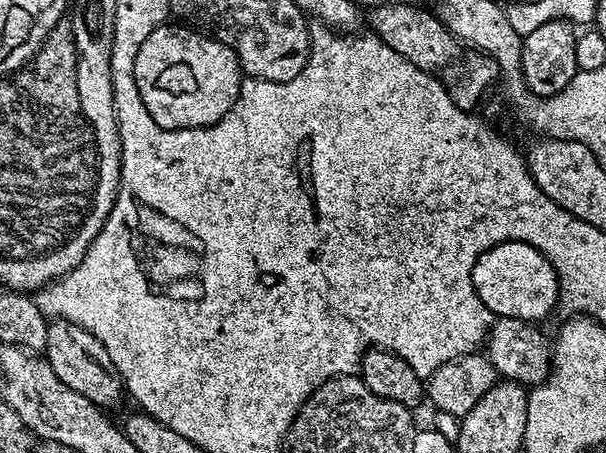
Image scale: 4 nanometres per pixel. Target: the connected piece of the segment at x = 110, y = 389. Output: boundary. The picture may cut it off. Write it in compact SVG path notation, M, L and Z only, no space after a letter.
M65 318L49 321L45 353L58 380L75 392L81 393L95 406L116 406L120 402L120 397L125 397L124 381L116 371L114 360L110 360L110 352L106 352L102 340L98 340L86 328L68 322Z

